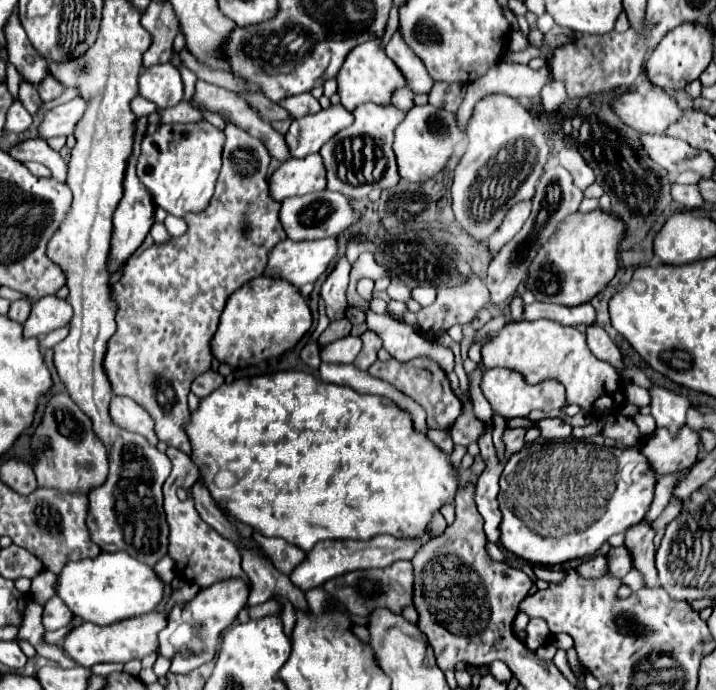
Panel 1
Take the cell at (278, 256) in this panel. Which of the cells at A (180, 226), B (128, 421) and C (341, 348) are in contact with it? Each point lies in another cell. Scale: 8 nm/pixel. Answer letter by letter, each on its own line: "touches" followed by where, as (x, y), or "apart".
A: apart
B: apart
C: apart

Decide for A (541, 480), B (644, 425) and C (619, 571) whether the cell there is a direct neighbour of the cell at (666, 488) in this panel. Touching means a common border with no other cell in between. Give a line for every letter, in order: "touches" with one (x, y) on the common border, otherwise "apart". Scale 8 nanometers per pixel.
A: touches (652, 499)
B: apart
C: apart

